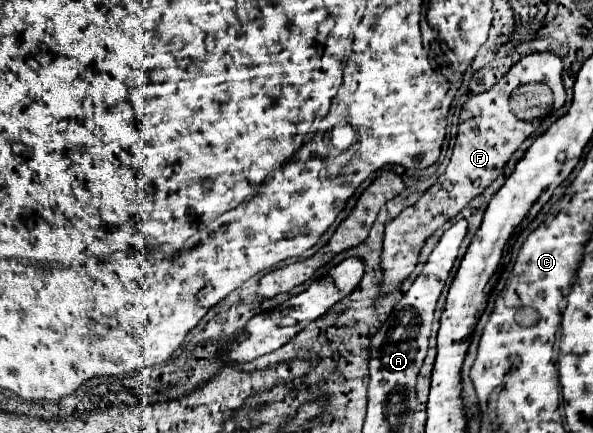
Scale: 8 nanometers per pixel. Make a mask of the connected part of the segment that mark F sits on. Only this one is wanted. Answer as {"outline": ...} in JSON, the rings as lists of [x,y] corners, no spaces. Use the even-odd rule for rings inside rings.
{"outline":[[[534,52],[524,56],[518,64],[510,68],[510,72],[494,84],[490,90],[470,96],[468,102],[462,106],[460,112],[460,126],[458,136],[454,144],[454,152],[450,158],[450,164],[436,180],[436,184],[410,208],[402,210],[398,218],[386,224],[386,236],[384,236],[384,250],[380,268],[384,272],[380,296],[386,296],[402,286],[402,282],[414,272],[418,264],[418,256],[426,240],[450,218],[454,218],[462,208],[470,204],[472,198],[480,196],[502,172],[510,156],[520,148],[520,144],[526,140],[526,128],[512,128],[512,116],[508,108],[508,98],[514,88],[530,82],[544,82],[552,92],[564,92],[562,76],[560,76],[562,64],[560,58],[552,52]],[[476,132],[476,134],[466,134]],[[482,180],[482,186],[480,186]]]}

